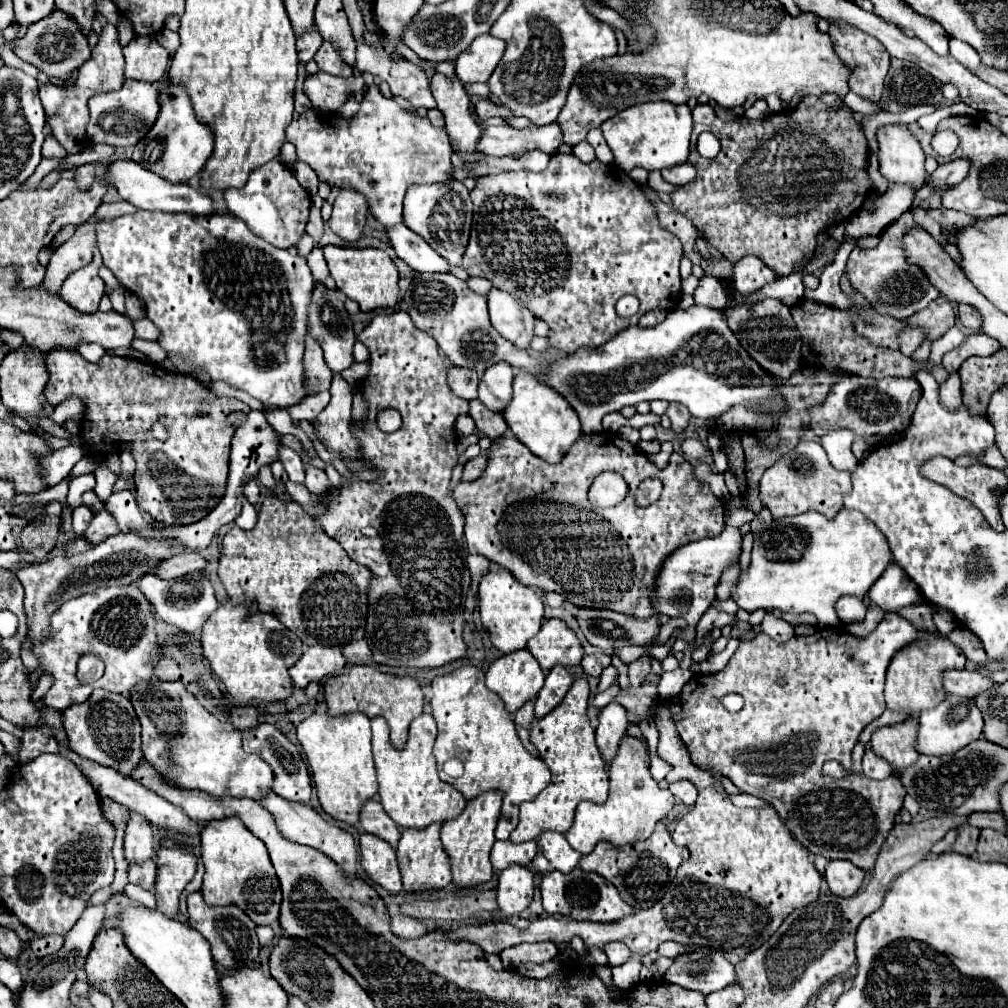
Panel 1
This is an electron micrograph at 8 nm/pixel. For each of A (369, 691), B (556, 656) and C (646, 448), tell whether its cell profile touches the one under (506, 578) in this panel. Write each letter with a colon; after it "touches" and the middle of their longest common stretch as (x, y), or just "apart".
A: apart
B: touches (536, 634)
C: apart

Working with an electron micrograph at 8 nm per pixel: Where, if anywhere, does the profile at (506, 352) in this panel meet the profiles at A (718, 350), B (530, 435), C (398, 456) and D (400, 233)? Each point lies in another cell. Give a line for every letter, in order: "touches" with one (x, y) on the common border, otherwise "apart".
A: touches (548, 368)
B: touches (529, 371)
C: touches (426, 333)
D: touches (430, 273)

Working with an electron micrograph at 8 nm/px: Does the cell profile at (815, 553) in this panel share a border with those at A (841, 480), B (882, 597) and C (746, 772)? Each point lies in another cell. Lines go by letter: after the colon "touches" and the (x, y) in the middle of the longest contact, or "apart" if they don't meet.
A: touches (802, 513)
B: touches (879, 577)
C: touches (828, 627)

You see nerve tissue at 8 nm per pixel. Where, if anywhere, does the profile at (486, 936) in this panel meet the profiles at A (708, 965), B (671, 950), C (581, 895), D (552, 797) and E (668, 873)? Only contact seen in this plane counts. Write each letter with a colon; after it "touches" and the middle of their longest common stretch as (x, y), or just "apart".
A: touches (708, 947)
B: touches (674, 941)
C: touches (597, 921)
D: apart
E: touches (674, 876)

